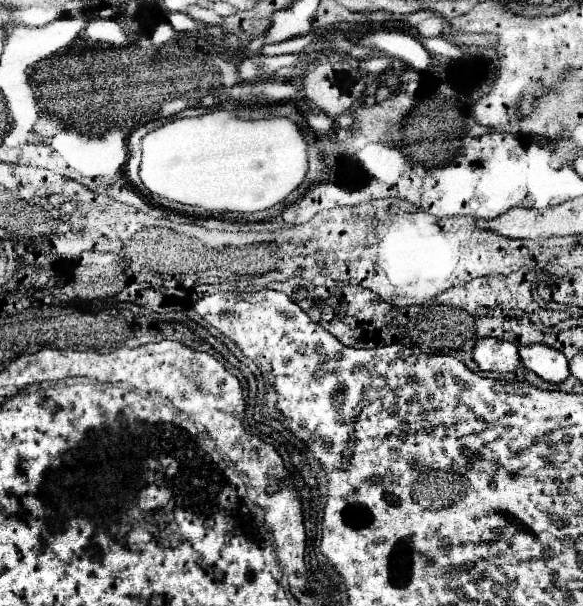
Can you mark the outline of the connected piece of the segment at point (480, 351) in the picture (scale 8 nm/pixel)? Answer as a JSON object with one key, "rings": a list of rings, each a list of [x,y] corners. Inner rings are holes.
{"rings":[[[492,336],[476,340],[472,348],[472,358],[478,368],[486,372],[510,372],[520,364],[518,348]]]}

